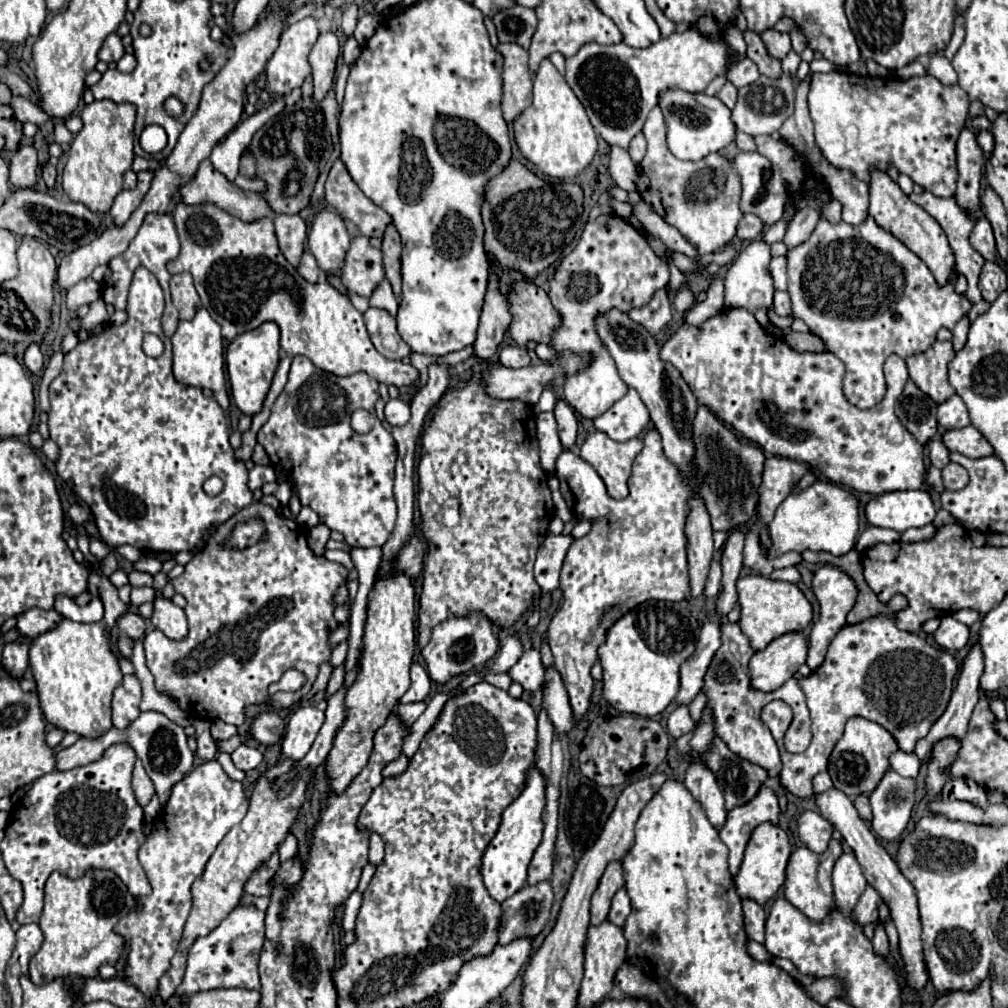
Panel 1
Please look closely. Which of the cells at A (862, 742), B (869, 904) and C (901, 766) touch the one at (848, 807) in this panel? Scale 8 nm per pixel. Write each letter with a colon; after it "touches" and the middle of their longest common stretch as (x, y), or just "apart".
A: touches (843, 792)
B: touches (878, 891)
C: apart

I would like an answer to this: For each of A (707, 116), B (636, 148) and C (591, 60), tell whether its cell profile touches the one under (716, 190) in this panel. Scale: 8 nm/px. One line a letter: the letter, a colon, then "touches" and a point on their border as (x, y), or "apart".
A: touches (667, 143)
B: touches (645, 149)
C: touches (647, 117)

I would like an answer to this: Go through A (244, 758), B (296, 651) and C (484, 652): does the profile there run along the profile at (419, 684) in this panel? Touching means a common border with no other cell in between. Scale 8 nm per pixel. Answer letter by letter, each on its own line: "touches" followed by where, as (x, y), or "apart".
A: apart
B: apart
C: touches (428, 674)

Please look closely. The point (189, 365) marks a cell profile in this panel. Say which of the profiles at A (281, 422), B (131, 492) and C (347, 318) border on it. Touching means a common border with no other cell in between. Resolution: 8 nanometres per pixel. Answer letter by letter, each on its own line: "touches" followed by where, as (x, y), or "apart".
A: apart
B: touches (173, 373)
C: touches (213, 320)

